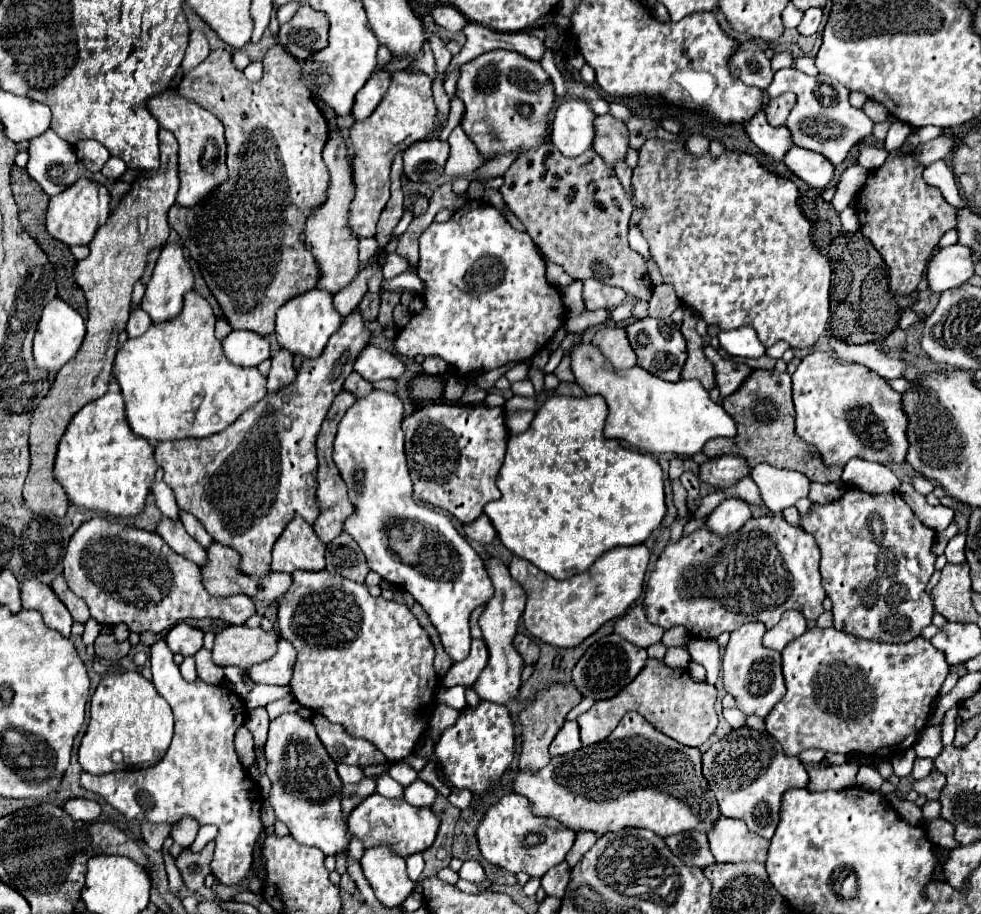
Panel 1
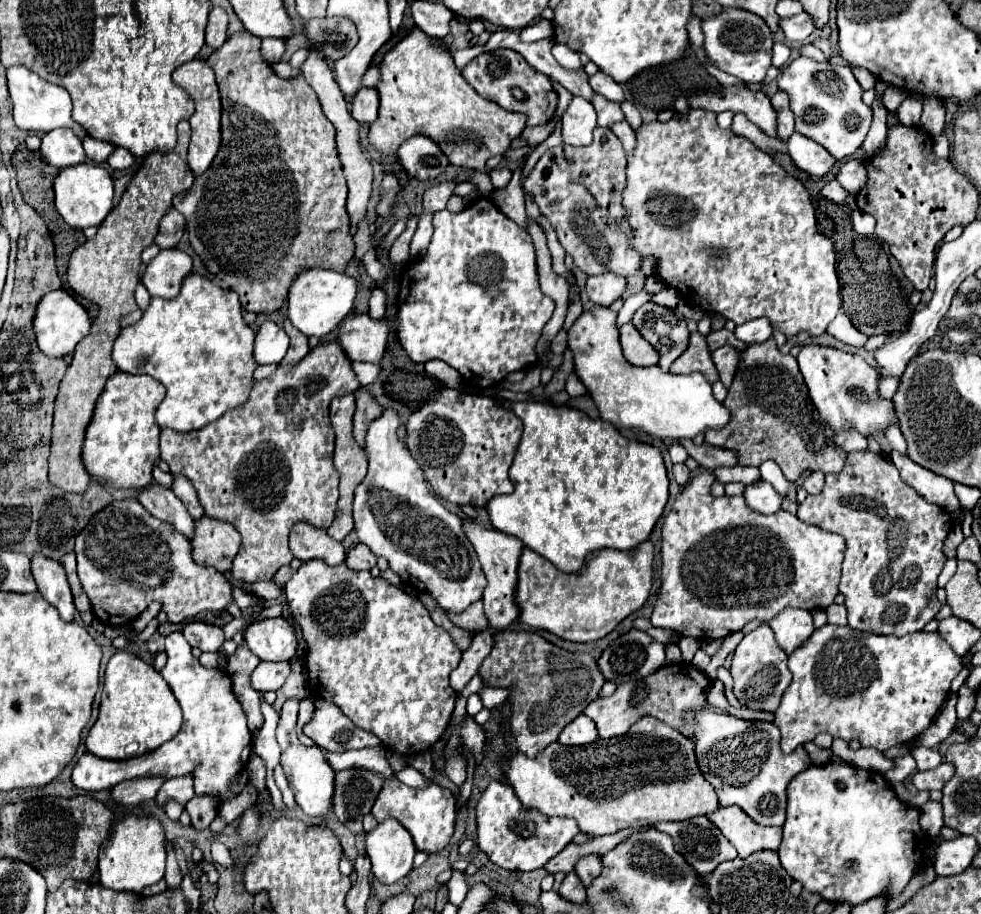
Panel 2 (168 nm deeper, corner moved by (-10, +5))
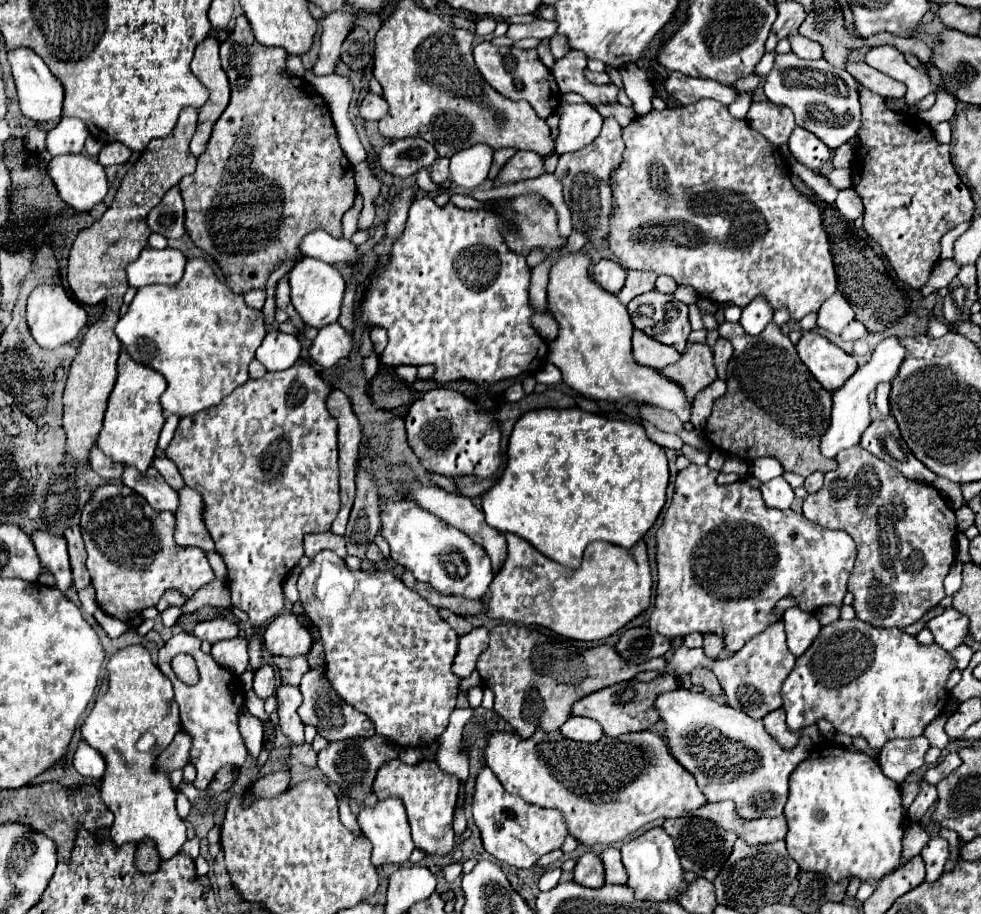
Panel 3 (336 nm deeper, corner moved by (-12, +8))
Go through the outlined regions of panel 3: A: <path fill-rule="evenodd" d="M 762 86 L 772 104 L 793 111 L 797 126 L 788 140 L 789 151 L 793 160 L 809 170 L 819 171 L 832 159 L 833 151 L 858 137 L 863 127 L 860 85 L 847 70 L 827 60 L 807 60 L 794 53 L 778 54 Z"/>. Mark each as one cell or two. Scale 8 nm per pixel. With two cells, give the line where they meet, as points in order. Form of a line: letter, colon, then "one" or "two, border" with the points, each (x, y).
A: two, border (797, 126), (804, 127), (816, 135), (832, 151)

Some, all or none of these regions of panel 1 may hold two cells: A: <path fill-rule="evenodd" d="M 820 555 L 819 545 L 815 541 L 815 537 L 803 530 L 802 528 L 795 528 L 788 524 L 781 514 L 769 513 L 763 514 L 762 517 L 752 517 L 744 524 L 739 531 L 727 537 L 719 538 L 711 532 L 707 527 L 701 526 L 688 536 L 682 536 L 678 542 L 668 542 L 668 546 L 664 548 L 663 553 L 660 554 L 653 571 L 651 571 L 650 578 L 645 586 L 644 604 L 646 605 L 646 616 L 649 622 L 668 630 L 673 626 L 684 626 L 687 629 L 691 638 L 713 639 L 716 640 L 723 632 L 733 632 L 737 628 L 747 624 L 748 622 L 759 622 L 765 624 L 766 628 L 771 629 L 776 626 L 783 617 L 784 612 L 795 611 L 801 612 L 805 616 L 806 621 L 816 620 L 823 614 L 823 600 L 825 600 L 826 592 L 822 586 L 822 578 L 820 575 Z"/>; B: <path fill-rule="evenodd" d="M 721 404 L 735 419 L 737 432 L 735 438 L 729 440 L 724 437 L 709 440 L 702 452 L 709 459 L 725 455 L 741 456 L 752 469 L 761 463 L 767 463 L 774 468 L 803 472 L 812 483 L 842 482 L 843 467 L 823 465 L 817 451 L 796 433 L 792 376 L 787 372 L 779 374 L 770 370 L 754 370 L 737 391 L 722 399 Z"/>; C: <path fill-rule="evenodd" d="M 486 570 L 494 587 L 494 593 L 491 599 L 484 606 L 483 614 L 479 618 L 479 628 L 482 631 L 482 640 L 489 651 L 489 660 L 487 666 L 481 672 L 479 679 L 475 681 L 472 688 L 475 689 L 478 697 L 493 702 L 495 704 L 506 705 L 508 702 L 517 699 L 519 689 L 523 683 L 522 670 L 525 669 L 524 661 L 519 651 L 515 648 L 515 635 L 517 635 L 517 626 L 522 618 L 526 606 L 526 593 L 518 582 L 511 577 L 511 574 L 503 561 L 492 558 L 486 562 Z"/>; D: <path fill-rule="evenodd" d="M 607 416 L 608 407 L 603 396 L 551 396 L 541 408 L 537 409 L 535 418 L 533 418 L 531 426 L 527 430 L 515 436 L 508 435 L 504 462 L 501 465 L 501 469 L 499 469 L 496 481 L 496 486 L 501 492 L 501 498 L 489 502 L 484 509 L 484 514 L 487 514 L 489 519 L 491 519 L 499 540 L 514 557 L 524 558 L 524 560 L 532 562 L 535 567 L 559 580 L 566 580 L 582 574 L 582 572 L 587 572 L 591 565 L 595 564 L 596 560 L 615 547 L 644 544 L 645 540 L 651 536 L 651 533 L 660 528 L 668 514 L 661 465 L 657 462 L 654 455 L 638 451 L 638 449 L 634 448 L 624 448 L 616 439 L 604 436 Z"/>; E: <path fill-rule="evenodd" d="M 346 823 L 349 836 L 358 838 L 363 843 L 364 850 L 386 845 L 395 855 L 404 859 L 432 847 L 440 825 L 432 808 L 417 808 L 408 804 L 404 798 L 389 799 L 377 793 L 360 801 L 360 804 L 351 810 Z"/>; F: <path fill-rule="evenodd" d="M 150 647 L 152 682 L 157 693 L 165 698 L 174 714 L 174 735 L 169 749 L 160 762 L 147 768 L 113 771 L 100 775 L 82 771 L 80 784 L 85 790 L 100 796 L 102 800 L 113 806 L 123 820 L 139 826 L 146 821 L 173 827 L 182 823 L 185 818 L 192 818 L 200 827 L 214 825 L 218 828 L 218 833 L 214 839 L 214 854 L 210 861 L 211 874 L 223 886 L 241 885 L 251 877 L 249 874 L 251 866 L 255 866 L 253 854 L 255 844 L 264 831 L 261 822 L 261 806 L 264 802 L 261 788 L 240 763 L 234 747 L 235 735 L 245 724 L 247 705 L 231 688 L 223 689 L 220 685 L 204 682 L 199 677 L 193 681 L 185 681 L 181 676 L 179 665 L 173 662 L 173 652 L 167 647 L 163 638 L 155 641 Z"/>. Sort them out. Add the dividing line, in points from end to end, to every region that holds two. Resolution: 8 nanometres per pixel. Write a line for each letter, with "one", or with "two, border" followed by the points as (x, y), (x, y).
A: one
B: one
C: one
D: one
E: one
F: one

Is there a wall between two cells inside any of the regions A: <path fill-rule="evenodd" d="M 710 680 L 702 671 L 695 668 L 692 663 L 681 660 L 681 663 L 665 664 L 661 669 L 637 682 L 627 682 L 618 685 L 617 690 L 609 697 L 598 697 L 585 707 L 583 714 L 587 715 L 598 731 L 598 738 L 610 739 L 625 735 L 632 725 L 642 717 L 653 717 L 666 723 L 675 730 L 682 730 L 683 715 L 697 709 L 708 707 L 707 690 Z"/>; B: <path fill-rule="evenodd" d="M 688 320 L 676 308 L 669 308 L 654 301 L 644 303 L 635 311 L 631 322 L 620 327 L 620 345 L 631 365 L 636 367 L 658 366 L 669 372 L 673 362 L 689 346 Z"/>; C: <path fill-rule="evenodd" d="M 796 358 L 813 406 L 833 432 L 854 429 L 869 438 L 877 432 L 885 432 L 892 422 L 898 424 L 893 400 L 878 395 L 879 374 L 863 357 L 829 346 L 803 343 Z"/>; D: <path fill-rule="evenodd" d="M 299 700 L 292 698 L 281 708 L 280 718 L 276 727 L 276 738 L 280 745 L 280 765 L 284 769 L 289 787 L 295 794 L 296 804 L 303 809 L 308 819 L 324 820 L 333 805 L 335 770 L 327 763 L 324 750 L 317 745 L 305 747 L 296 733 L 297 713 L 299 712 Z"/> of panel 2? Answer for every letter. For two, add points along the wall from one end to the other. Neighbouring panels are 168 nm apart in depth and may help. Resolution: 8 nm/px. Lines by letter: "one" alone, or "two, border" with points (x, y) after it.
A: one
B: two, border (631, 322), (634, 328), (659, 355), (658, 365)
C: one
D: one

